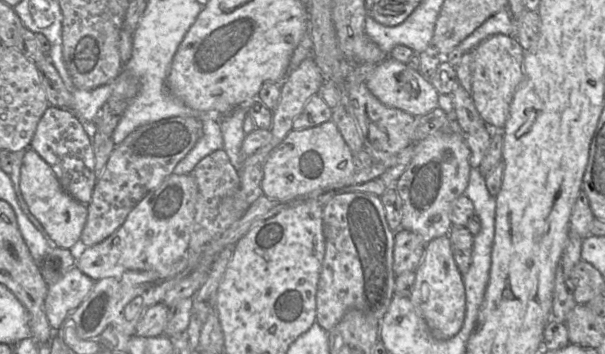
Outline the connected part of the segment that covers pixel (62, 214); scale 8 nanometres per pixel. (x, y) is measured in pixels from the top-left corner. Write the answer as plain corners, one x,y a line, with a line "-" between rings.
32,148
26,149
21,166
20,190
30,212
40,222
56,247
71,249
81,237
88,210
60,185
50,165

